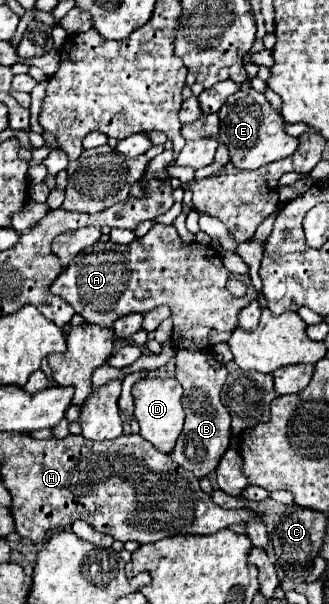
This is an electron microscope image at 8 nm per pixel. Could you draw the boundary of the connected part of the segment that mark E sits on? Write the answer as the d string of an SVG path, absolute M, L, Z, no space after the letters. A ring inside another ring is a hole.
M247 82L241 84L241 90L227 98L219 110L219 142L227 146L229 160L241 170L257 170L275 160L287 158L297 150L299 140L283 132L283 118L277 114L263 94L255 92Z

